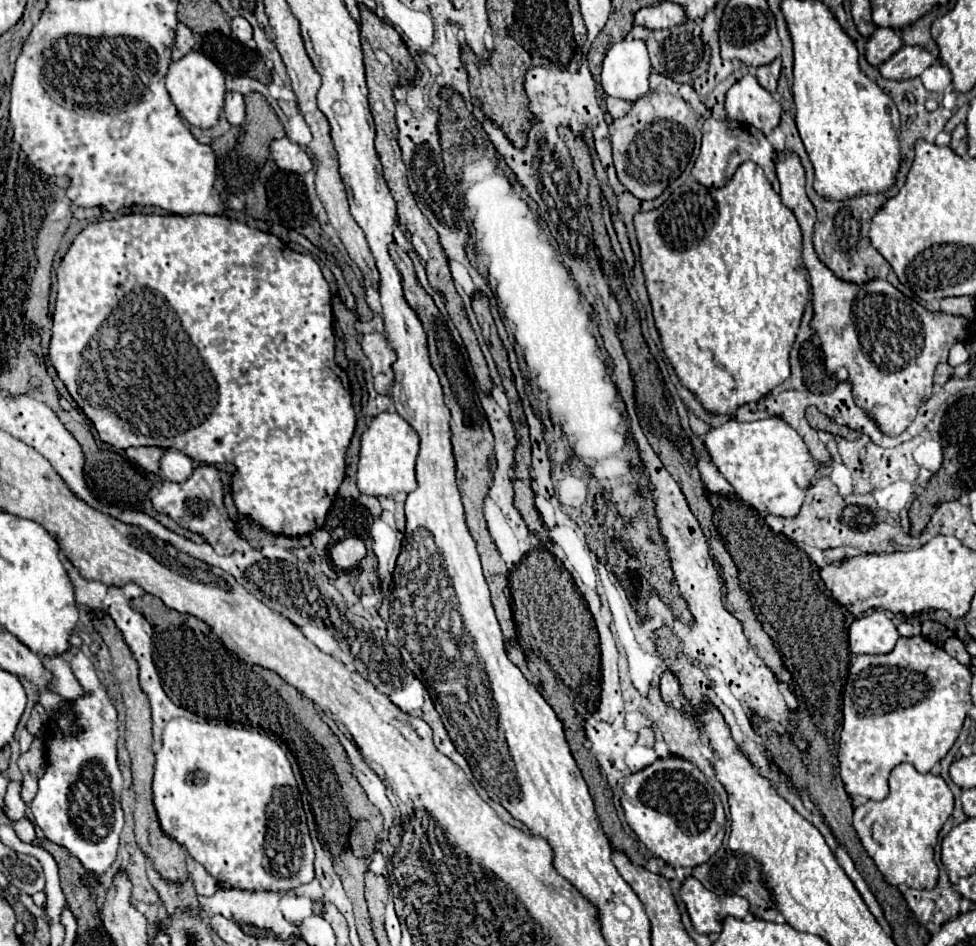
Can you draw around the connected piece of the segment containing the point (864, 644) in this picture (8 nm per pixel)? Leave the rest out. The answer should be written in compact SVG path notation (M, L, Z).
M884 610L854 620L848 632L852 654L888 654L898 638L900 634Z

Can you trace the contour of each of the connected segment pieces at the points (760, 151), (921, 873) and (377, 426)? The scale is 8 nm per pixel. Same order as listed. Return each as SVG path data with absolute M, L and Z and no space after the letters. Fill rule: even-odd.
M706 120L702 126L702 148L700 148L700 156L692 168L692 176L704 184L706 188L718 188L724 186L734 170L746 162L758 162L766 174L766 178L770 180L770 184L774 184L776 180L776 172L774 172L774 162L772 162L772 144L766 140L766 136L754 128L730 122L730 120Z
M898 764L890 774L890 794L880 800L868 800L854 810L854 830L860 836L868 856L876 862L878 870L892 886L906 884L908 888L934 888L938 880L938 866L934 862L934 848L938 844L938 832L954 810L954 796L942 776L920 774L912 764Z
M378 414L370 428L364 432L360 442L360 462L358 462L358 490L368 496L394 496L398 492L416 490L416 458L418 458L420 438L416 430L398 414Z

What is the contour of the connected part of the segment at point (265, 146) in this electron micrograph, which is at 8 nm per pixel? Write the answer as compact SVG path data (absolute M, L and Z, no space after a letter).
M252 92L244 100L246 100L246 124L240 148L248 158L252 158L258 166L262 166L268 160L270 142L274 138L284 136L284 126L262 94Z

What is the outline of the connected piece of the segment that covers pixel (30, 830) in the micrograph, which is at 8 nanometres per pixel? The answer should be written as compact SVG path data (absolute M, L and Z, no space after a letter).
M24 816L22 820L12 820L10 824L12 824L16 836L18 836L22 842L32 842L32 840L36 838L36 836L34 836L34 824L32 824L32 820L30 820L28 816Z

